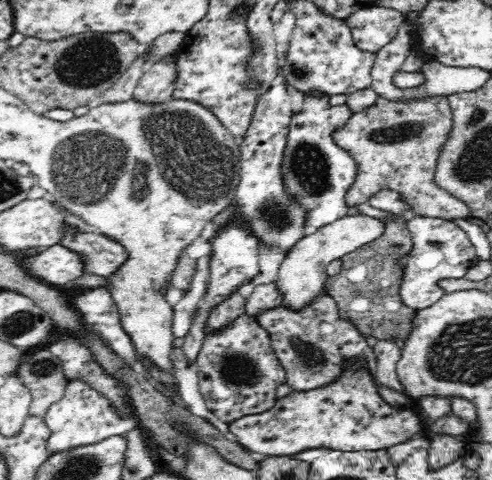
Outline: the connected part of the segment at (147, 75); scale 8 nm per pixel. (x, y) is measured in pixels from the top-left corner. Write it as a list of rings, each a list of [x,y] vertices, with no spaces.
[[[175,54],[150,63],[134,89],[132,99],[142,103],[166,102],[174,96],[176,85]]]

